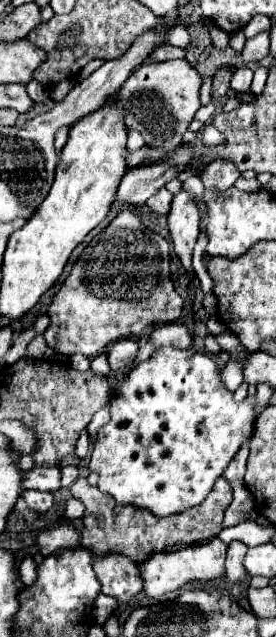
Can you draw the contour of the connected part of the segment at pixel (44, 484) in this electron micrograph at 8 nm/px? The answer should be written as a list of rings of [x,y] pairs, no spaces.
[[[33,467],[31,471],[23,473],[23,489],[39,489],[39,491],[57,491],[61,481],[61,469],[59,467]]]

